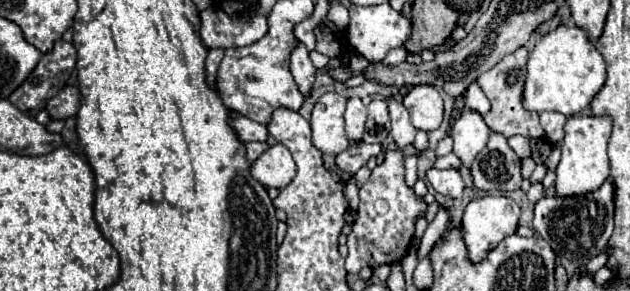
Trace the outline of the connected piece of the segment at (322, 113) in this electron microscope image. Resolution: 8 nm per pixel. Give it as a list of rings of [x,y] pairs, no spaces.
[[[324,93],[310,117],[312,125],[312,145],[328,155],[338,155],[350,147],[350,141],[344,133],[344,109],[346,97],[338,93]]]

